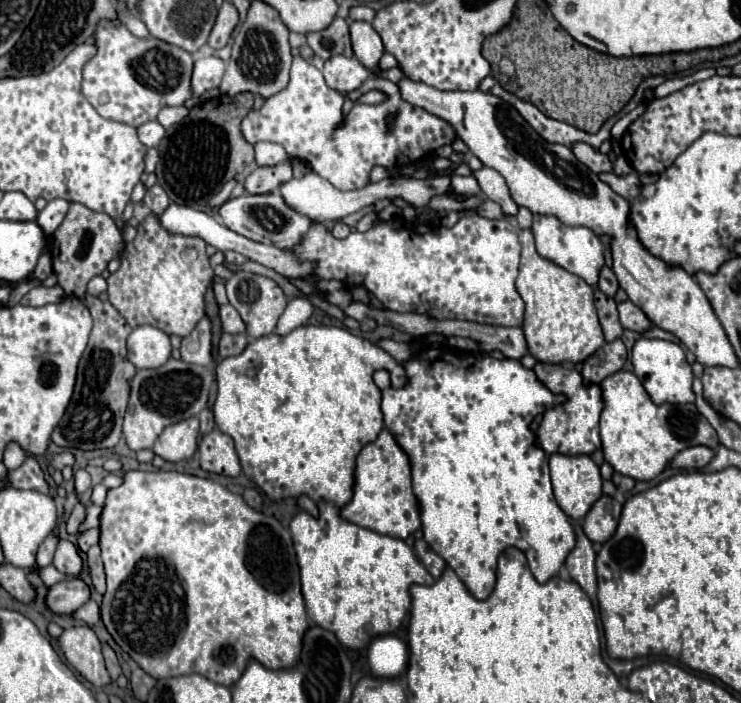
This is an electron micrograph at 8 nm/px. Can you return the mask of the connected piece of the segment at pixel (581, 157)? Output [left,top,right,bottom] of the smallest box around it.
[572,143,612,173]

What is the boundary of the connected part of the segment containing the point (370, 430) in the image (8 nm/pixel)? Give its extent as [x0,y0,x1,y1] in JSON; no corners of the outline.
[212,325,408,507]

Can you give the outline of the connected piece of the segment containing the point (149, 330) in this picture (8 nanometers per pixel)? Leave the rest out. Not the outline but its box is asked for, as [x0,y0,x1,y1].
[128,327,170,369]

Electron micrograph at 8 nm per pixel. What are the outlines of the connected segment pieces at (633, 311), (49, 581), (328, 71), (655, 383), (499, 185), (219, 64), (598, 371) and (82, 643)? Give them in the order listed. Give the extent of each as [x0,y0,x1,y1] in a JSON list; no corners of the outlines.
[[618,301,652,333],[36,565,66,585],[322,57,372,95],[632,337,696,405],[474,167,518,217],[192,57,224,95],[582,339,626,383],[58,625,110,687]]

